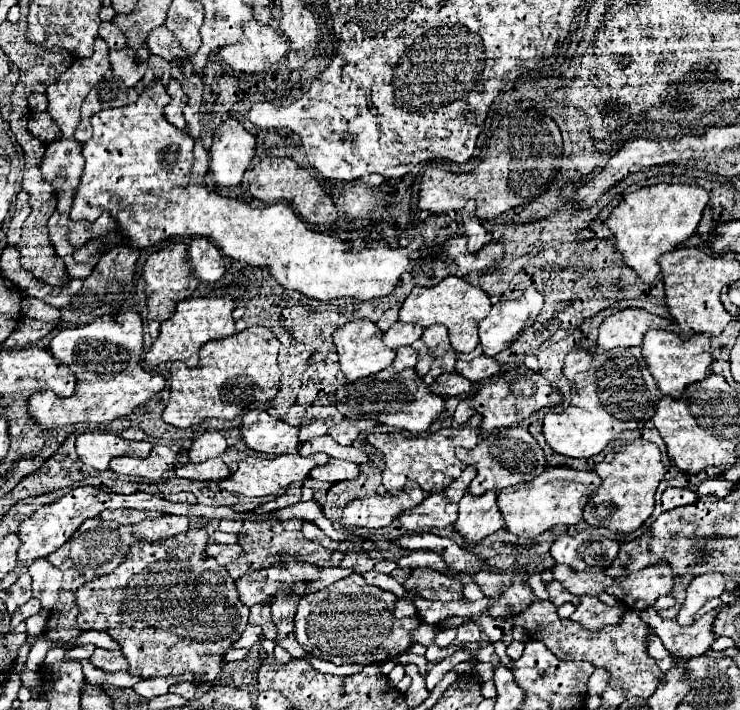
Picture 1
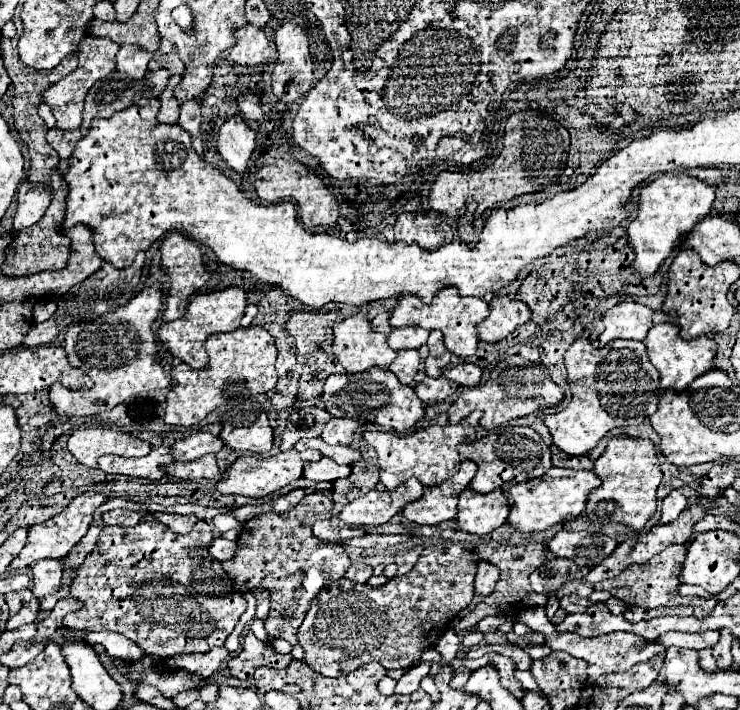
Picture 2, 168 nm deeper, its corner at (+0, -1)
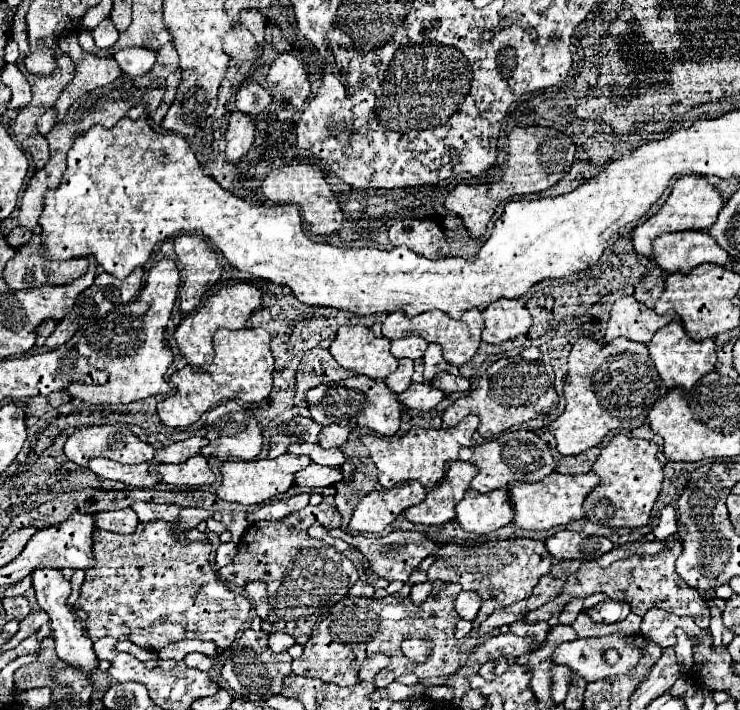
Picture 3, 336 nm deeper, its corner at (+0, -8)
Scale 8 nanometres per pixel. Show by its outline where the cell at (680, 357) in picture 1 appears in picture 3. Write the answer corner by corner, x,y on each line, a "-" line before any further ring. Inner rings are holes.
671,321
669,325
661,327
655,337
649,341
649,355
659,371
659,377
663,379
663,383
673,389
679,387
683,391
689,391
703,375
715,371
715,343
713,339
705,339
705,341
691,341
681,325
681,321

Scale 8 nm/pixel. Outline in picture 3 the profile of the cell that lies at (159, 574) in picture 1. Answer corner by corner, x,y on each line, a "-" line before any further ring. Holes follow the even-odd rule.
167,521
139,523
135,533
131,535
97,529
93,533
93,541
95,567
85,571
87,577
81,587
81,595
75,603
75,607
85,609
89,615
89,619
85,621
85,631
91,641
97,641
101,637
115,637
119,641
127,639
151,651
161,651
165,645
181,639
213,641
219,649
227,649
235,641
237,633
249,617
251,601
231,591
211,569
209,543
181,545
173,537
171,523

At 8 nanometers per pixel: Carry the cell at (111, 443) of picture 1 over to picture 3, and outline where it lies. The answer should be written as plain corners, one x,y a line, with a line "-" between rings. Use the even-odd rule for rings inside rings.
99,425
99,427
77,429
73,435
67,437
63,451
69,457
69,461
77,463
79,467
87,467
89,459
93,457
107,457
119,463
145,463
153,459
153,447
139,441
125,425

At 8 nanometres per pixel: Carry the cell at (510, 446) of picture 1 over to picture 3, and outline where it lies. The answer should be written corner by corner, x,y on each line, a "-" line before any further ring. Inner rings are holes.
523,429
501,433
497,439
481,443
477,447
461,447
459,459
469,461
479,467
479,473
471,481
471,487
479,493
491,493
493,489
503,489
515,481
537,483
555,469
555,461
551,457
547,443
541,437
537,437
535,433
523,431

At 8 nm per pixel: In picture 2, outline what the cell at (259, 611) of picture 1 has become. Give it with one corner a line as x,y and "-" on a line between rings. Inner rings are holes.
255,588
255,598
257,598
257,614
255,618
265,620
269,614
269,594
263,588

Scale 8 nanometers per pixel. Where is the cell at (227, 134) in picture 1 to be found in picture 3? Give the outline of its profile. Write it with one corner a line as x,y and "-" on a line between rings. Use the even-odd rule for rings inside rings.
239,111
233,113
229,119
229,129
225,133
227,161
237,165
241,161
241,157
251,149
253,137
255,137
255,125
251,123
251,119

